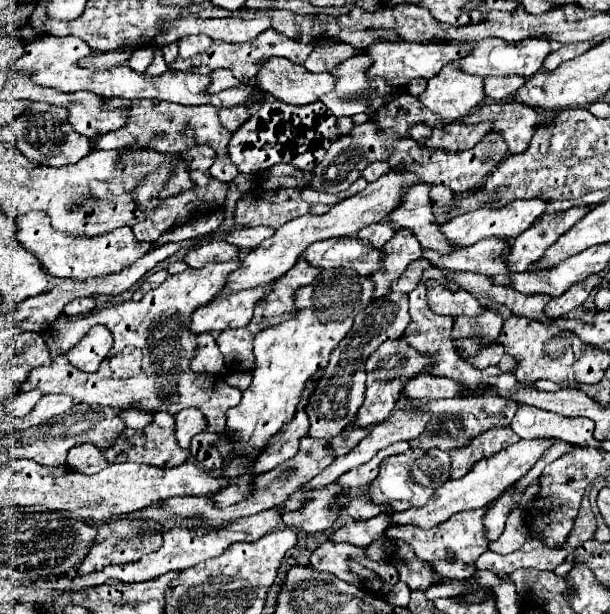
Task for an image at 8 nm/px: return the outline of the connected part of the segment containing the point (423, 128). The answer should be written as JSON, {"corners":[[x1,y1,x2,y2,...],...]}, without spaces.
{"corners":[[417,123,415,129,413,129,413,127,409,129,409,133,411,133,411,137,413,137,417,143,423,145,423,141,427,141,427,137,429,137,429,133,431,133,431,127,429,127,429,125,423,125,423,123]]}

